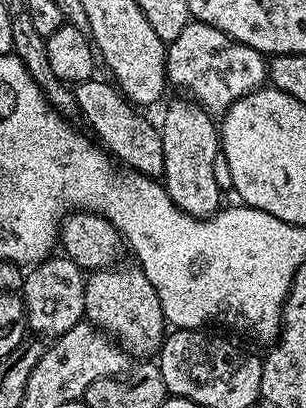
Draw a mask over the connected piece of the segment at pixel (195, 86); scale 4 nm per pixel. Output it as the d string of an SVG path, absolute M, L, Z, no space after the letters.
M192 21L187 24L185 29L181 29L181 37L177 37L172 43L167 44L167 82L172 88L184 87L187 92L190 93L197 100L199 106L207 108L211 112L212 116L222 116L223 112L228 111L230 107L234 105L241 97L245 97L249 93L258 91L260 87L264 86L268 82L269 76L267 74L268 60L257 49L253 49L249 45L245 45L241 41L237 41L233 37L229 37L225 33L221 33L221 29L217 29L213 25L205 25L198 21Z

